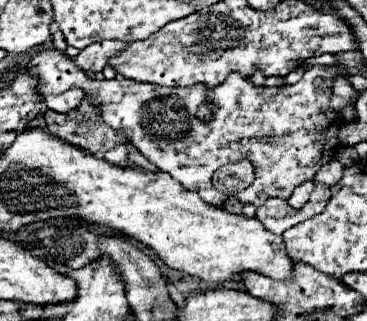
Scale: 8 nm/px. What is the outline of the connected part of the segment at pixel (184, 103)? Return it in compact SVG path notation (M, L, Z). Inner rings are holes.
M41 48L33 54L23 54L17 58L17 66L21 68L19 72L33 72L39 76L39 92L41 96L47 94L61 94L63 90L69 90L73 86L81 88L89 98L93 98L103 114L103 122L115 128L117 132L127 134L129 142L147 158L151 160L159 170L171 174L177 182L181 182L187 190L197 192L205 202L213 206L223 206L225 202L225 192L219 192L211 184L213 172L229 162L239 162L239 160L249 160L255 168L255 180L246 189L228 194L228 197L234 196L243 204L253 204L256 207L261 206L267 198L283 198L287 200L293 190L307 182L313 180L317 170L331 162L339 148L337 132L343 126L343 118L339 112L335 112L329 104L333 96L333 82L337 76L351 76L351 72L345 66L333 64L333 66L313 66L309 68L303 78L293 84L293 86L275 86L275 88L255 88L249 80L243 76L229 74L227 80L217 86L217 88L207 88L201 84L189 86L189 88L179 88L179 94L175 96L165 96L163 98L163 86L147 84L147 82L135 82L135 80L91 80L83 70L75 66L75 62L51 48ZM315 78L321 78L323 82L317 86ZM207 94L213 96L213 106L215 114L211 122L201 122L197 118L197 108L205 102Z

